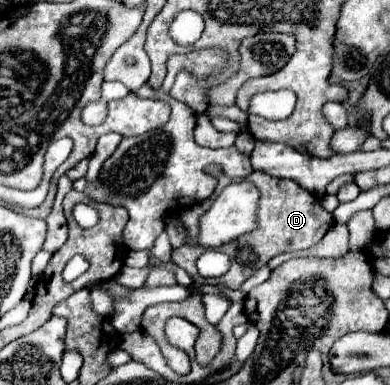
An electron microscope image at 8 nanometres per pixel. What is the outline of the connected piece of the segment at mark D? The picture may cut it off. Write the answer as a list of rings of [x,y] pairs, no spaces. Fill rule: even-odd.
[[[254,171],[239,183],[242,181],[254,183],[260,191],[258,213],[256,213],[258,227],[256,227],[256,231],[240,235],[232,243],[226,243],[224,253],[228,253],[232,265],[230,265],[228,273],[224,273],[220,277],[220,283],[230,289],[238,289],[256,269],[266,265],[274,255],[284,253],[284,251],[302,251],[302,249],[316,245],[324,237],[326,229],[330,229],[330,225],[334,223],[334,217],[330,213],[326,213],[322,209],[322,205],[318,203],[318,197],[312,195],[310,191],[302,189],[298,183],[294,183],[290,179],[278,179],[278,177],[270,177],[262,171]]]

